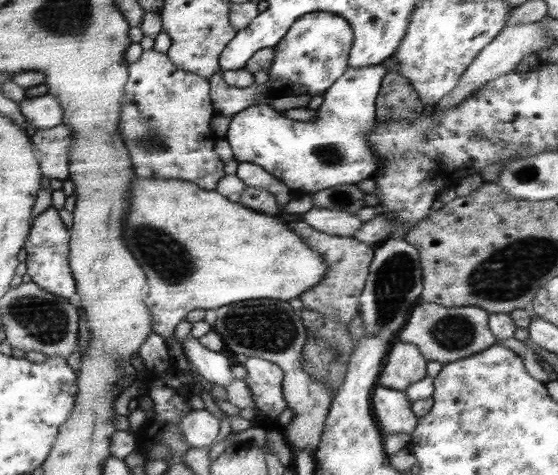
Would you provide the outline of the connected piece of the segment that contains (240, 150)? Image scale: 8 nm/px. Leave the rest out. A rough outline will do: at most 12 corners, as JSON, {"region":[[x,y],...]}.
{"region":[[383,62],[349,67],[311,121],[236,113],[237,162],[289,190],[357,185],[381,168],[367,138]]}

